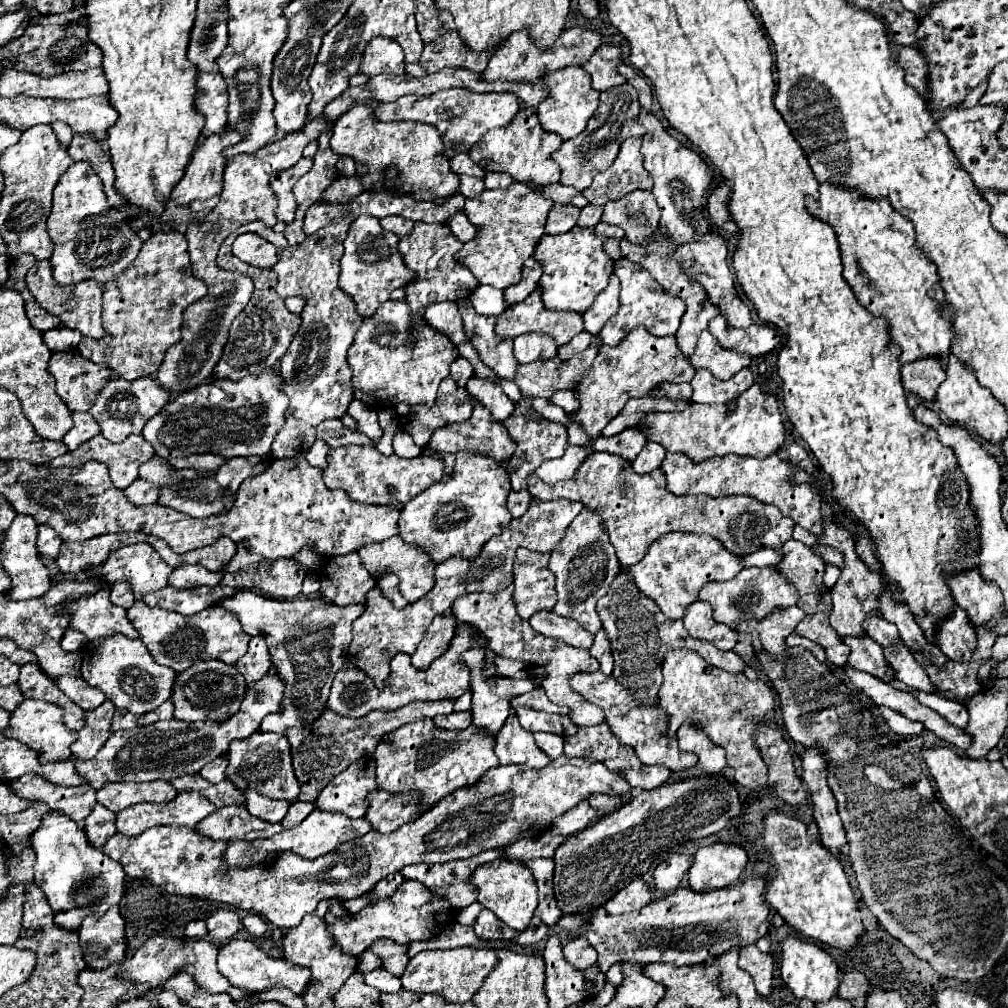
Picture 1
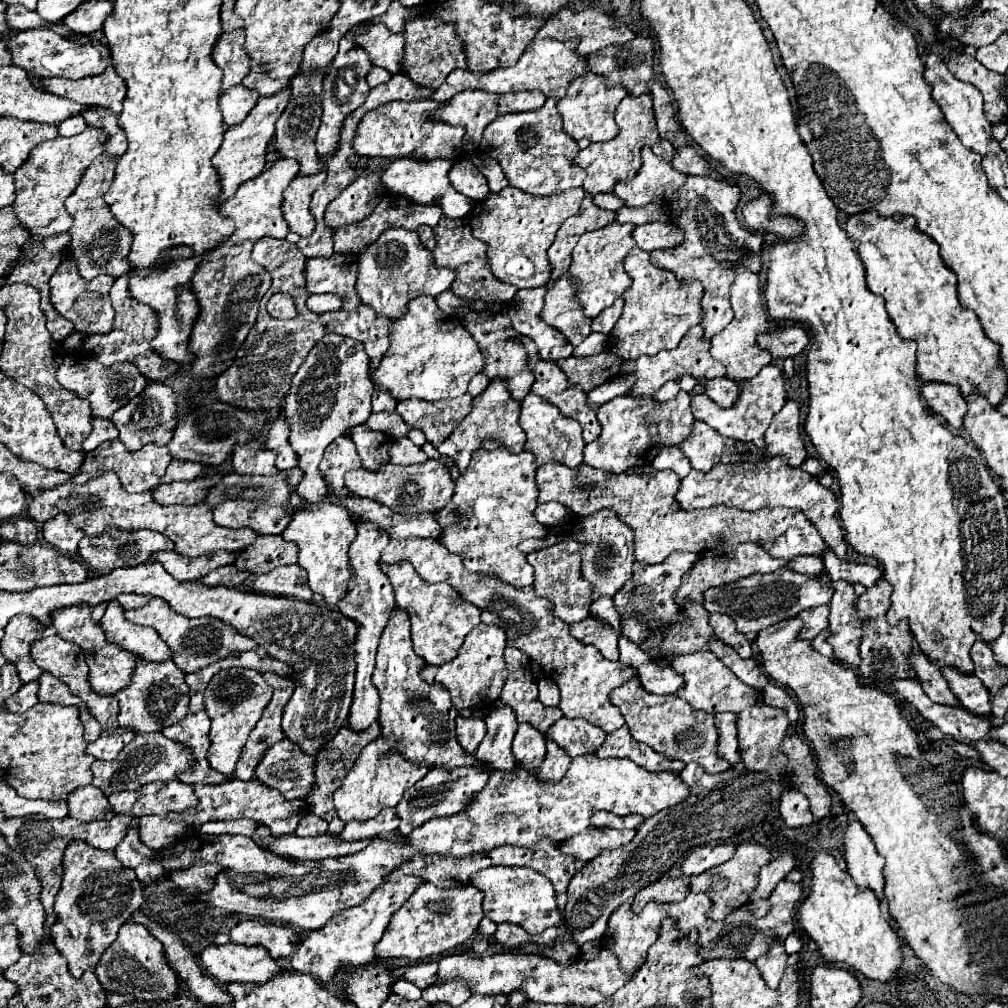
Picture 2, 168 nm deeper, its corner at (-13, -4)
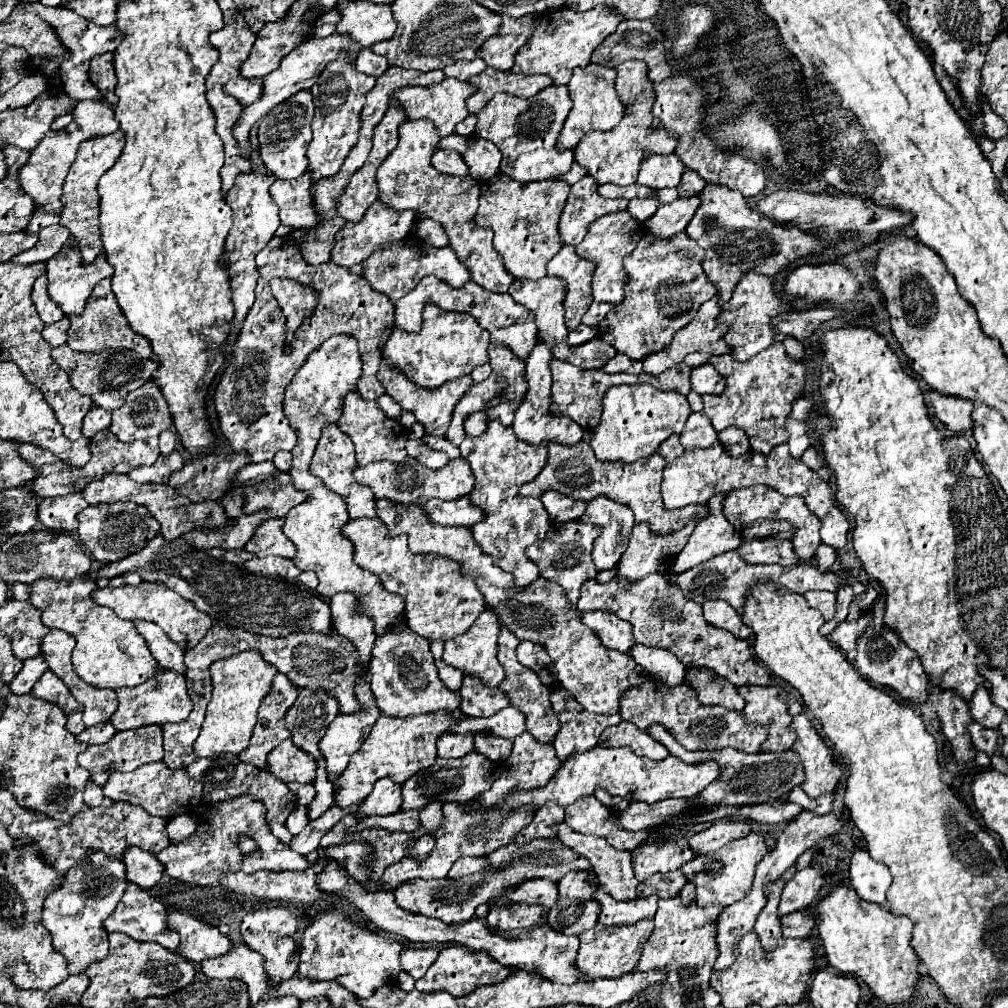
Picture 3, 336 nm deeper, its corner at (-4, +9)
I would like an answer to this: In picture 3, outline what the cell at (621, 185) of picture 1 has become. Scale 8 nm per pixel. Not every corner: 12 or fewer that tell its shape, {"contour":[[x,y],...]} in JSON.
{"contour":[[649,153],[639,185],[677,187],[685,165],[677,155]]}

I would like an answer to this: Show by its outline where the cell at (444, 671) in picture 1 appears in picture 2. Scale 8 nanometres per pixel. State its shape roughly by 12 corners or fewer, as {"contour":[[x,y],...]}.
{"contour":[[480,624],[422,678],[456,710],[486,708],[506,682],[502,628]]}

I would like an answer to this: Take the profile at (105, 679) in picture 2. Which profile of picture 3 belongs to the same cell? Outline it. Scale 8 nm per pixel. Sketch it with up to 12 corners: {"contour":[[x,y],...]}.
{"contour":[[35,581],[47,627],[77,639],[75,673],[135,687],[157,661],[131,621],[93,603],[95,581]]}

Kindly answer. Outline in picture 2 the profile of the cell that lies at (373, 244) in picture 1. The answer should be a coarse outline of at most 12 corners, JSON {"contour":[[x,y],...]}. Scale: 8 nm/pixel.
{"contour":[[390,228],[360,254],[356,290],[396,320],[438,296],[456,270],[434,266],[416,232]]}

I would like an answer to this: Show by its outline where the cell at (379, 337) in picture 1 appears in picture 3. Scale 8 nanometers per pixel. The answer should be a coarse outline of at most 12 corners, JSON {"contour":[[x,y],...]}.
{"contour":[[423,307],[393,329],[391,367],[425,389],[487,363],[489,333],[467,313]]}

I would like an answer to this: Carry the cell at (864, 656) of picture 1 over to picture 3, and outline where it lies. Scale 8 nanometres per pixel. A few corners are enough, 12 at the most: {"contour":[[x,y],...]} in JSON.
{"contour":[[971,721],[967,731],[975,749],[995,753],[997,733]]}

